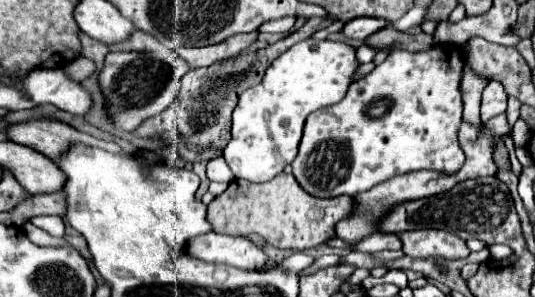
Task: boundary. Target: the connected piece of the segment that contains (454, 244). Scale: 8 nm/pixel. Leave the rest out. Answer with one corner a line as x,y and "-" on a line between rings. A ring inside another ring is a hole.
446,229
404,231
400,233
400,239
404,243
404,253
414,259
464,259
470,255
466,241

